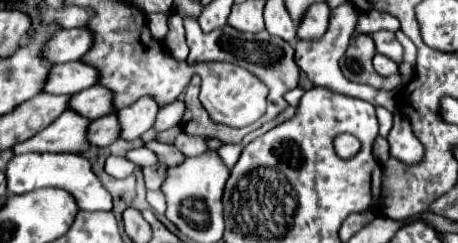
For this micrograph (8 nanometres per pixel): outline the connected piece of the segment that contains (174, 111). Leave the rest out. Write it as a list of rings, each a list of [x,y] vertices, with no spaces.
[[[174,101],[172,105],[166,105],[164,109],[158,111],[154,129],[164,131],[164,129],[170,129],[170,127],[178,125],[178,121],[182,119],[182,113],[184,113],[184,103],[182,101]]]

